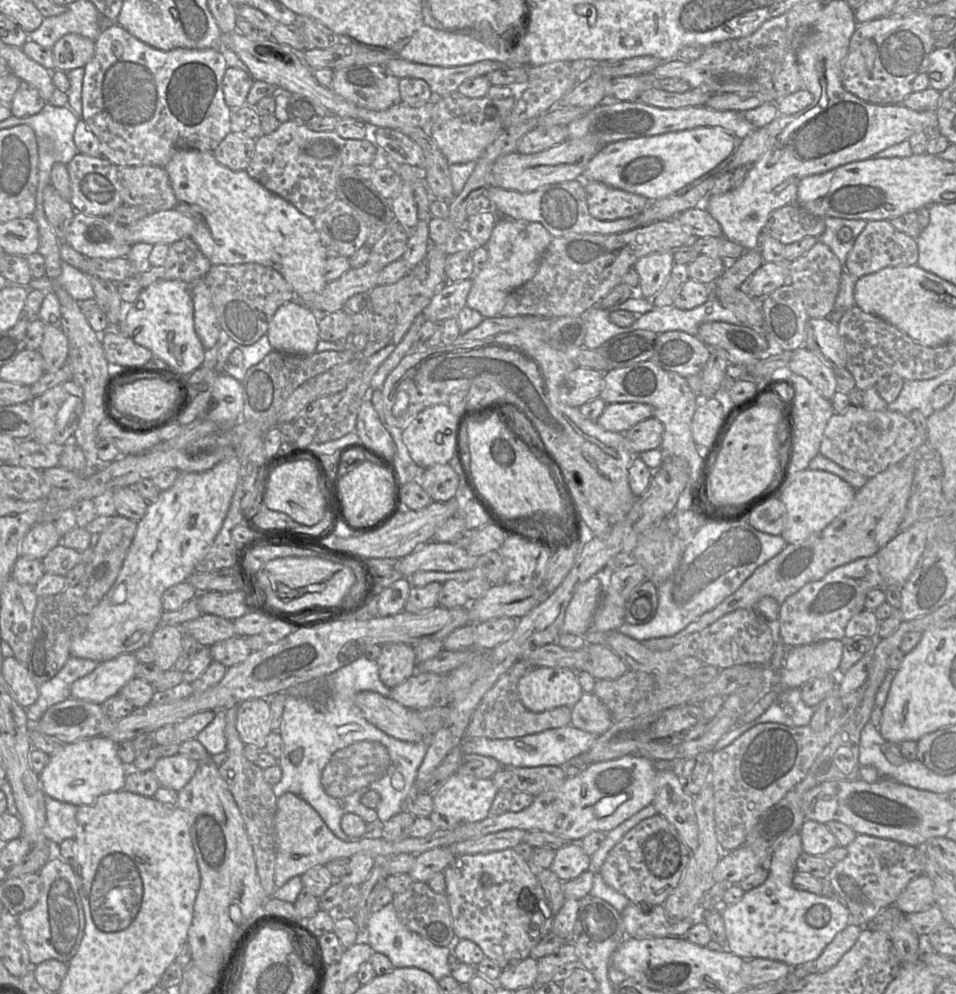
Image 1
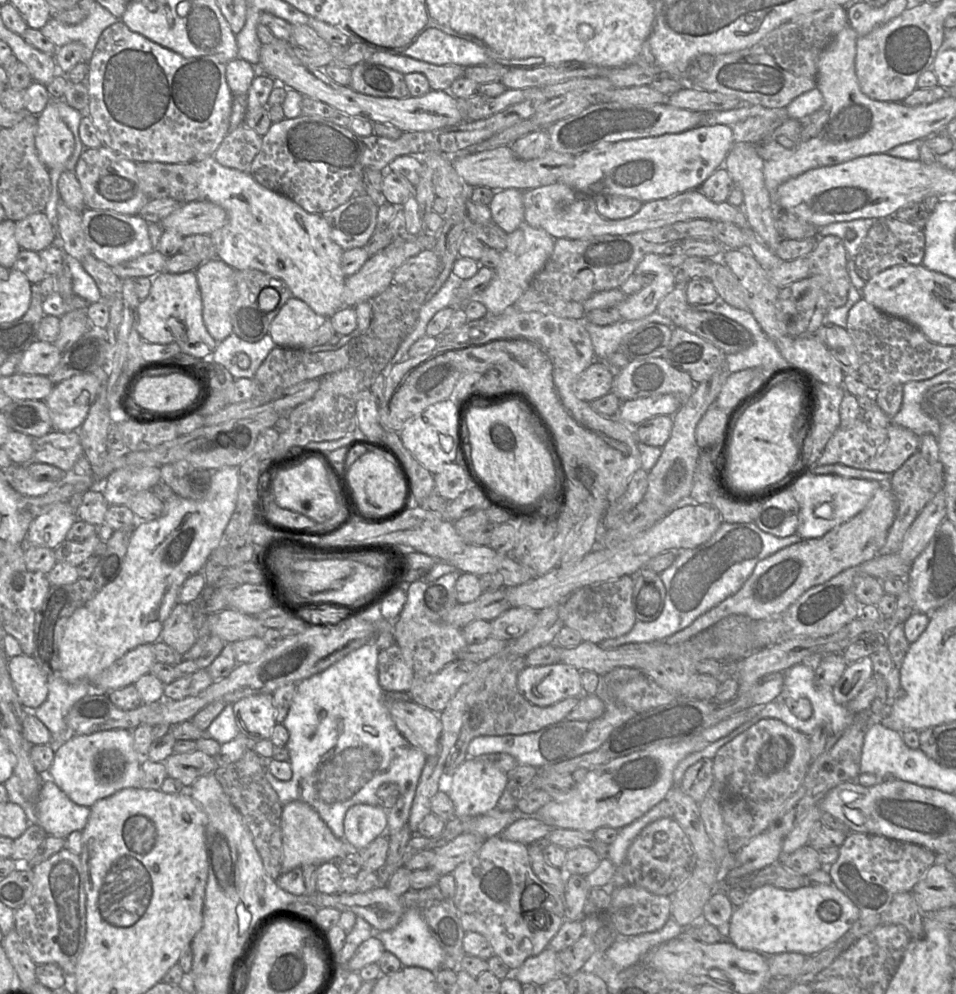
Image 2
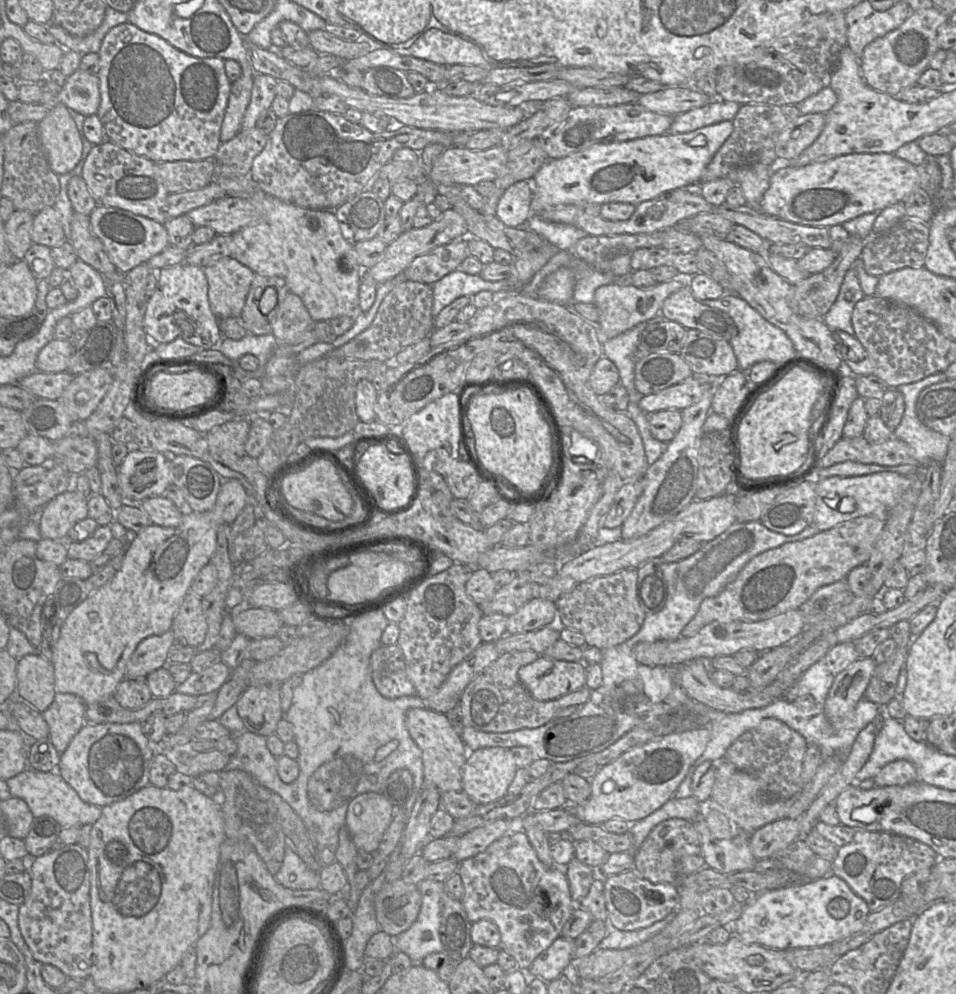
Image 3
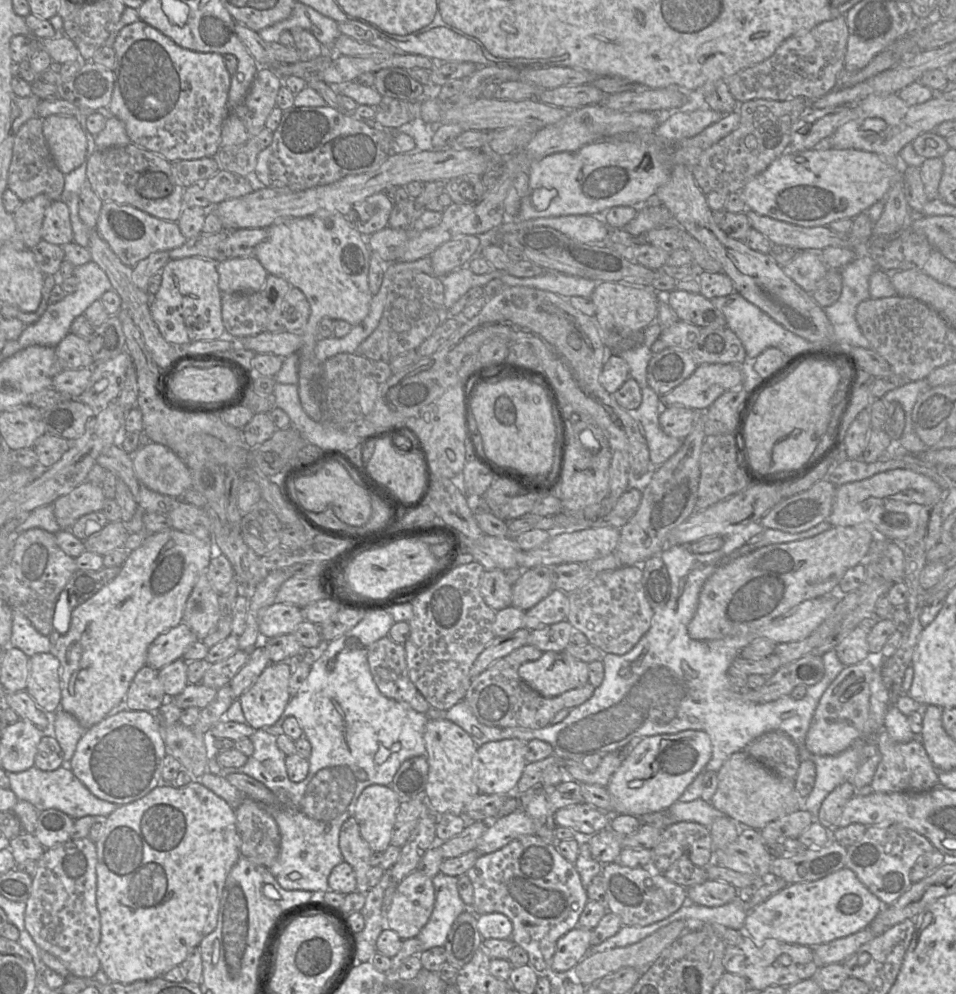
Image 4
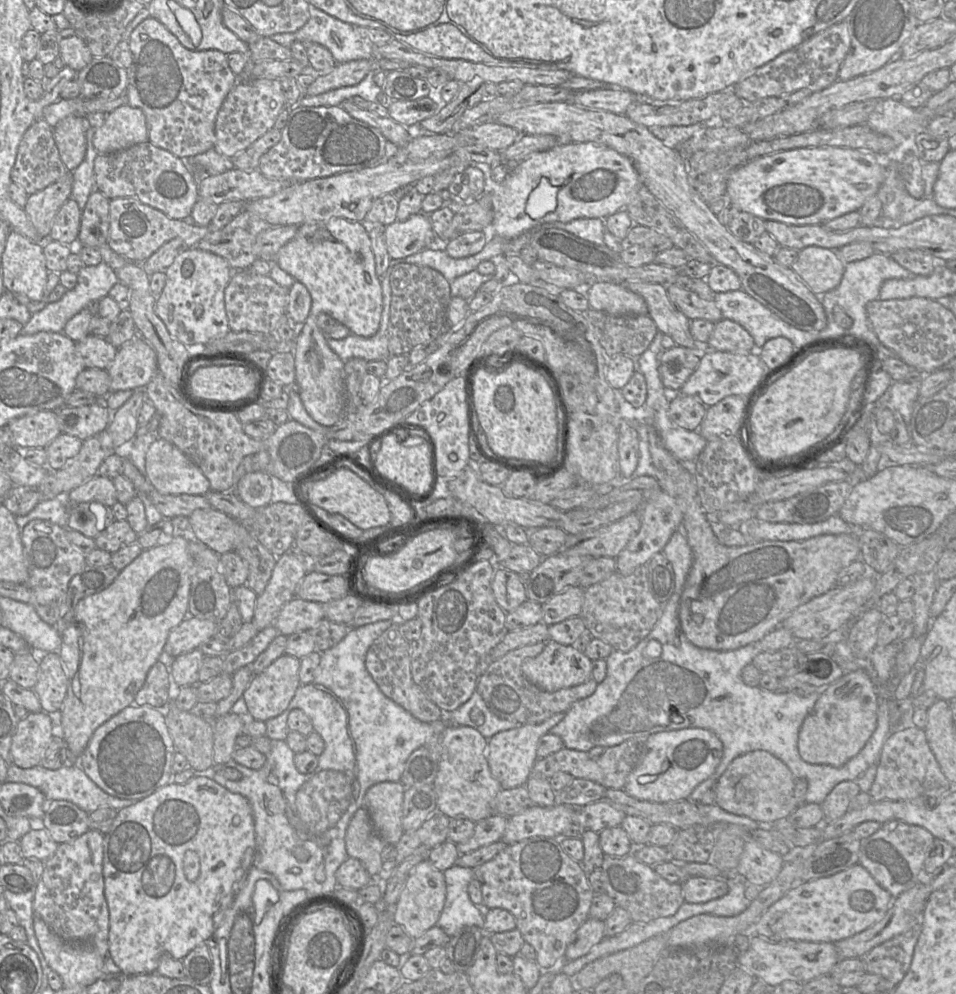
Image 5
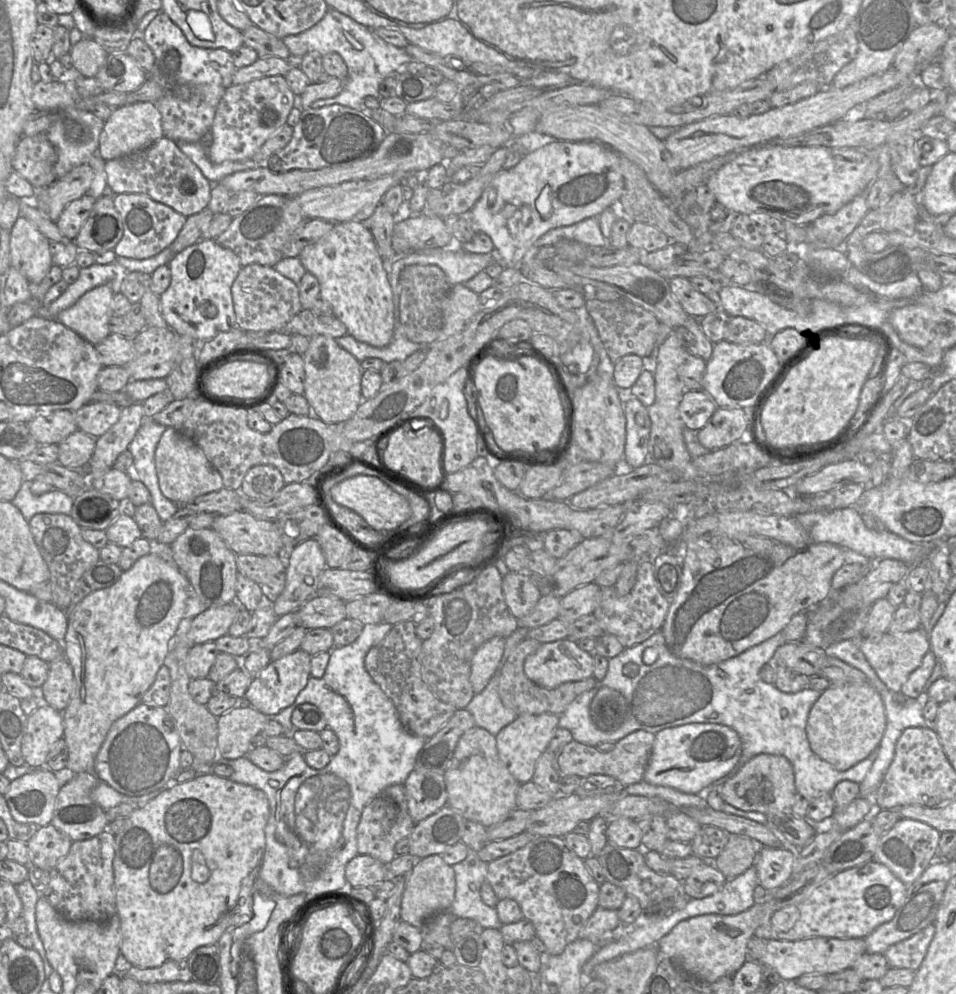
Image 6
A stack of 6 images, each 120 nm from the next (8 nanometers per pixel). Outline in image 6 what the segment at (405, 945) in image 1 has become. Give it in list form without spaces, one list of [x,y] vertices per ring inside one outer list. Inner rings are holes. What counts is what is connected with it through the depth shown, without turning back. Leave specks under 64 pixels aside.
[[[470,852],[460,863],[452,866],[455,873],[456,888],[455,896],[449,912],[455,918],[467,918],[476,921],[482,929],[502,926],[495,908],[486,905],[480,896],[481,885],[487,881],[488,863],[482,861],[477,852]]]

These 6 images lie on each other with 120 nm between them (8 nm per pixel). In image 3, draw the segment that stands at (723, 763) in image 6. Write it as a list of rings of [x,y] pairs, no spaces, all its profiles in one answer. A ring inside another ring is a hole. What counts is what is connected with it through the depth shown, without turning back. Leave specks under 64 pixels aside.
[[[706,728],[673,733],[636,746],[611,763],[601,766],[591,779],[591,796],[581,804],[566,804],[580,822],[602,825],[611,819],[635,823],[666,803],[685,778],[710,739]]]

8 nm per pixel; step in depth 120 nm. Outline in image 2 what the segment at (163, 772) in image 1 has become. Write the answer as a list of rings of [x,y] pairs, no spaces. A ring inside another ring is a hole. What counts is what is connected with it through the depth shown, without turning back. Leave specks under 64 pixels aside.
[[[201,751],[172,754],[162,762],[168,777],[179,780],[190,788],[200,777],[214,773],[219,767],[217,760]]]

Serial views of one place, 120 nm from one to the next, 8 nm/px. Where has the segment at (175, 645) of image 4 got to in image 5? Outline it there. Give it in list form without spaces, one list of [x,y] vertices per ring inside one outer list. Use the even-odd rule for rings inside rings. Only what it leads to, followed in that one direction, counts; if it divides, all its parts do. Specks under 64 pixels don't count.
[[[193,617],[182,621],[174,628],[164,646],[164,653],[172,657],[198,649],[200,645],[212,639],[216,633],[218,623]]]

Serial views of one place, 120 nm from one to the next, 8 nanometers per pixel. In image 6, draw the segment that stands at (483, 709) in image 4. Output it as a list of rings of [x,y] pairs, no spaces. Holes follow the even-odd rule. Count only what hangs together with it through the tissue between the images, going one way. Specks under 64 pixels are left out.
[[[525,638],[514,648],[502,667],[499,678],[498,694],[503,705],[508,709],[515,711],[517,715],[551,713],[560,716],[578,695],[591,690],[596,685],[597,681],[592,676],[581,681],[566,682],[553,689],[537,685],[525,675],[524,661],[526,657],[534,653],[540,645],[541,643],[537,640]]]

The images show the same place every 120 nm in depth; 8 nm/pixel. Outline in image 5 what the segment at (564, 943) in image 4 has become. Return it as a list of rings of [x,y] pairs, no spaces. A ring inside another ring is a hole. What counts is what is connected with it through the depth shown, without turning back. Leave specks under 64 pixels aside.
[[[588,917],[573,934],[566,948],[564,960],[572,961],[587,954],[604,938],[605,921]]]

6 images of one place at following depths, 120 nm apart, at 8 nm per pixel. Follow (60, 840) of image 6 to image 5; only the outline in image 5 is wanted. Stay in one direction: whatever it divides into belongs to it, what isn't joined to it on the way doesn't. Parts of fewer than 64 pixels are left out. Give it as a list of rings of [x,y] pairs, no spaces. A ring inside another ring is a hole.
[[[30,819],[31,830],[18,840],[25,859],[45,861],[57,850],[56,843],[44,826],[43,819]]]

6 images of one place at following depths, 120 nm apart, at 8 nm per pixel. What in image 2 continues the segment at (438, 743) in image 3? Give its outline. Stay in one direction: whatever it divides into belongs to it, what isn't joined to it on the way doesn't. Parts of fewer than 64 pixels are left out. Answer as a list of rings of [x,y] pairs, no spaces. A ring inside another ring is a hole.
[[[393,701],[390,715],[401,735],[427,757],[434,755],[442,732],[439,716],[413,701]]]

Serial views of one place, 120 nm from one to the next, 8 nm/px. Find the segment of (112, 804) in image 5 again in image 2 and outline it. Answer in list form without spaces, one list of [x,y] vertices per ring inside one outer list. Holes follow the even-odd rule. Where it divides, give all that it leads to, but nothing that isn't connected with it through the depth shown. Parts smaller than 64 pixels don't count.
[[[12,775],[5,783],[9,802],[19,805],[25,812],[30,824],[41,826],[48,836],[67,838],[74,831],[82,831],[88,821],[90,808],[78,805],[71,801],[69,797],[50,779],[45,776],[42,783],[38,800],[35,804],[25,800],[21,792],[20,779]]]

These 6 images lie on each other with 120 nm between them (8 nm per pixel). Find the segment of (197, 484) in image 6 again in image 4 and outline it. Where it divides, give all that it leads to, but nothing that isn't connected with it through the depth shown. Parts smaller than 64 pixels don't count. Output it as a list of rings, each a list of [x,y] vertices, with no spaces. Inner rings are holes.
[[[150,442],[131,455],[136,476],[149,489],[177,498],[192,488],[190,469],[167,446]]]

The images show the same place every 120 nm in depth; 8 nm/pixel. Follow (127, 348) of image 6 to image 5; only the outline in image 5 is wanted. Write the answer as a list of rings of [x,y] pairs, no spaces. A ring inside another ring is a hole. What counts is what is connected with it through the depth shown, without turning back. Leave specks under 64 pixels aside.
[[[88,335],[84,339],[75,342],[75,348],[86,368],[99,369],[107,369],[113,362],[118,350],[105,337],[94,335]]]

